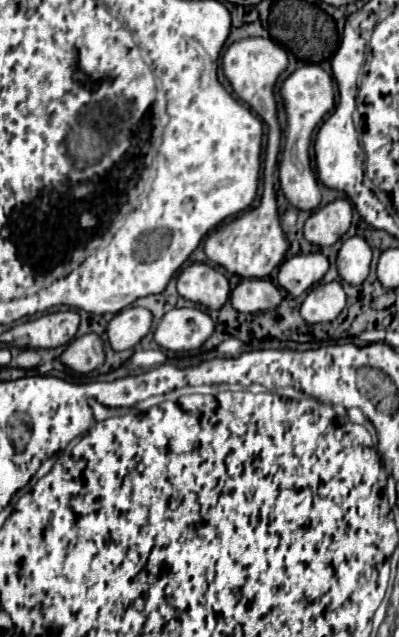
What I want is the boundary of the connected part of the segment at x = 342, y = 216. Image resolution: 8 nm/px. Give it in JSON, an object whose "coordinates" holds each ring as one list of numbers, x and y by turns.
{"coordinates":[[334,199,332,203,318,207,304,223,304,237,316,245,326,247,336,243,350,227,352,205,348,199]]}

